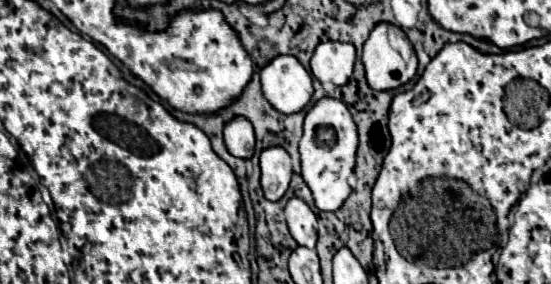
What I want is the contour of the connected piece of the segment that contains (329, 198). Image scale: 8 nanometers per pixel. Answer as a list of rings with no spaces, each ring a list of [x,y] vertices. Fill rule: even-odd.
[[[322,98],[316,102],[304,120],[304,136],[300,140],[300,158],[302,158],[302,176],[308,184],[314,204],[322,212],[334,212],[350,196],[352,188],[348,178],[356,166],[358,150],[358,132],[356,124],[344,102],[334,98]]]

